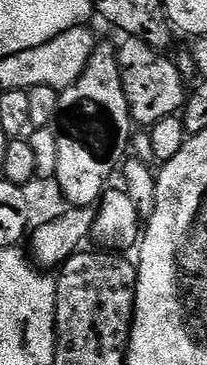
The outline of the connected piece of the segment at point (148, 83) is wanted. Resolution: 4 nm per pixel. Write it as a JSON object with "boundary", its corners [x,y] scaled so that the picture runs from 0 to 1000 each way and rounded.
{"boundary":[[[618,104],[575,123],[580,211],[599,255],[618,271],[618,299],[638,307],[643,332],[676,345],[758,340],[783,323],[855,315],[899,282],[899,238],[889,241],[889,208],[850,189],[841,167],[768,132],[734,132],[705,112],[671,104]]]}

